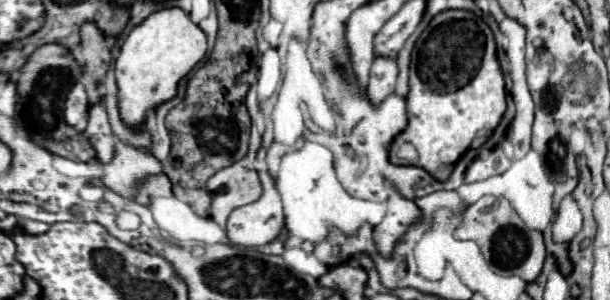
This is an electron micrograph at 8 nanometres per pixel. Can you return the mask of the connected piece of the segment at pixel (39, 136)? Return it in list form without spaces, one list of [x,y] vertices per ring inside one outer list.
[[[43,44],[39,46],[23,64],[21,76],[17,80],[19,88],[19,100],[17,100],[17,124],[25,128],[29,134],[33,134],[35,142],[47,148],[49,152],[75,160],[75,162],[89,162],[97,158],[95,148],[83,134],[79,134],[75,128],[67,126],[63,120],[63,106],[65,98],[73,86],[81,78],[81,64],[73,58],[73,54],[61,46],[61,44]]]

